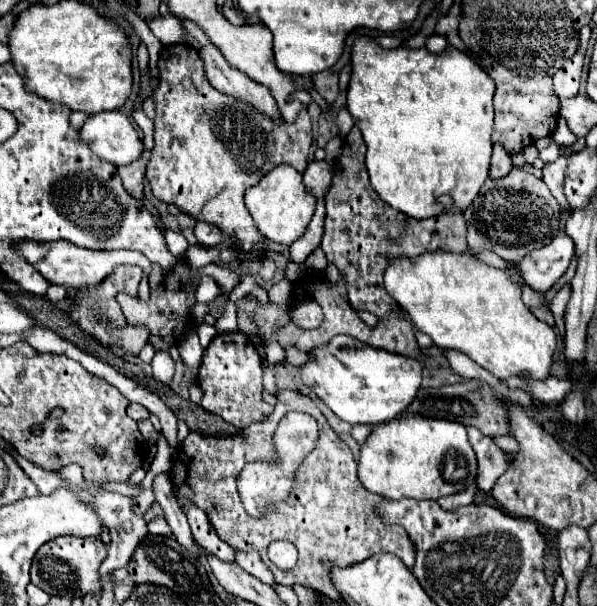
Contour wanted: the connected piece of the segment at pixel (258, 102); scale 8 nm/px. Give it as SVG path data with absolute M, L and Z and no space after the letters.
M183 20L183 24L185 24L187 34L189 34L189 44L199 50L199 54L201 54L201 58L203 58L203 62L205 62L205 76L207 76L207 80L213 84L213 88L217 88L219 92L223 92L223 94L227 94L227 96L239 98L239 100L245 102L245 104L251 104L255 110L259 110L261 114L265 114L267 118L271 118L271 120L275 120L275 122L281 122L281 120L283 120L283 116L281 116L281 112L279 112L279 108L277 108L277 102L275 102L275 98L271 96L271 92L269 92L267 86L257 84L255 80L251 80L249 76L245 76L243 72L239 72L239 70L235 70L235 68L229 68L229 64L225 62L225 58L221 56L221 52L207 40L207 36L203 36L203 32L199 32L199 28L195 28L195 24L191 24L191 22L187 22L187 20Z

